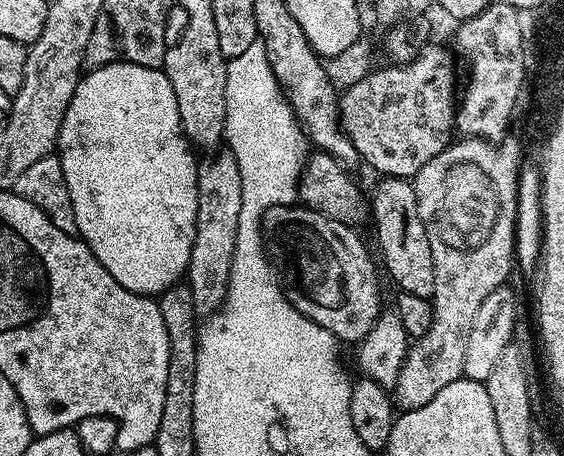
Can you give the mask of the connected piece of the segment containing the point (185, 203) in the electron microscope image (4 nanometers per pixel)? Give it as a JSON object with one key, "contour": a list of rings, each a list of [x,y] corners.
{"contour":[[[103,64],[100,68],[85,71],[76,84],[74,94],[70,98],[70,106],[66,106],[66,114],[62,118],[58,155],[62,162],[62,174],[66,178],[66,190],[70,190],[70,202],[74,206],[76,230],[84,245],[110,270],[114,282],[126,286],[139,296],[159,297],[161,292],[172,288],[185,279],[190,262],[190,250],[194,250],[194,234],[198,218],[198,159],[193,145],[184,134],[184,127],[178,114],[178,98],[174,98],[174,86],[170,86],[170,78],[163,68],[138,66],[137,64]]]}

